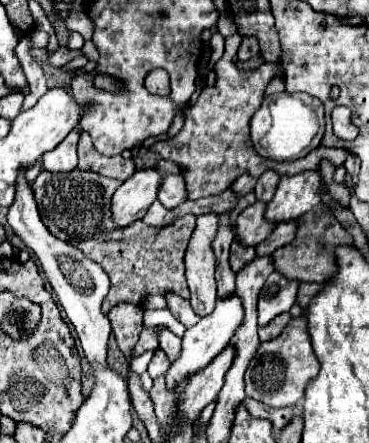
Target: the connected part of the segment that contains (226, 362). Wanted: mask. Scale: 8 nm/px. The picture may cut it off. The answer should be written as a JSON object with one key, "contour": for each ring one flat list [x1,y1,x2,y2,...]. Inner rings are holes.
{"contour":[[228,345,220,355,216,355,216,359,210,361,208,367,196,371,190,377,180,394,180,417,194,421,200,411,218,397,224,385,224,377,234,363,234,357,236,349]]}

